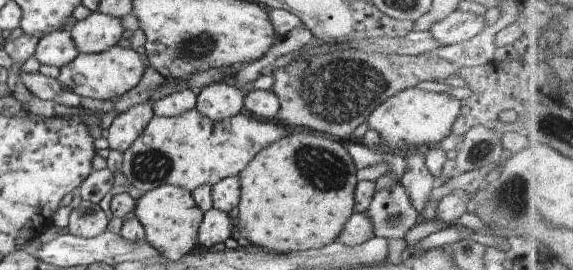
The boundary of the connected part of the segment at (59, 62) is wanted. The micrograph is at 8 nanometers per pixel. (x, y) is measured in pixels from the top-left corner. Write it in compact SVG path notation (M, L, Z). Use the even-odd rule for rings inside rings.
M68 30L54 31L39 39L35 57L41 64L61 67L78 56L78 49Z

